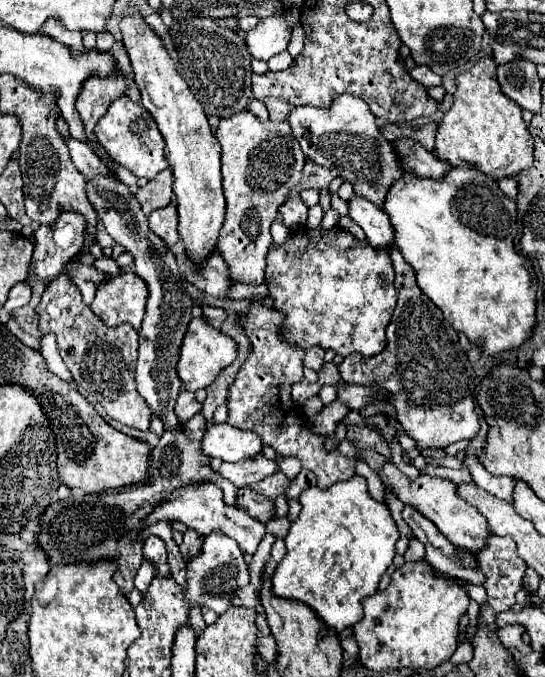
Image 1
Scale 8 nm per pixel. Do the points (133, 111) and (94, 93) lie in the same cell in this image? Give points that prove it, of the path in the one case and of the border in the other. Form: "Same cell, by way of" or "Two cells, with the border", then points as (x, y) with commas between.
Two cells, with the border (116, 165), (106, 153), (105, 148), (97, 140), (94, 129), (97, 122), (107, 113), (109, 106), (117, 98), (125, 95)

